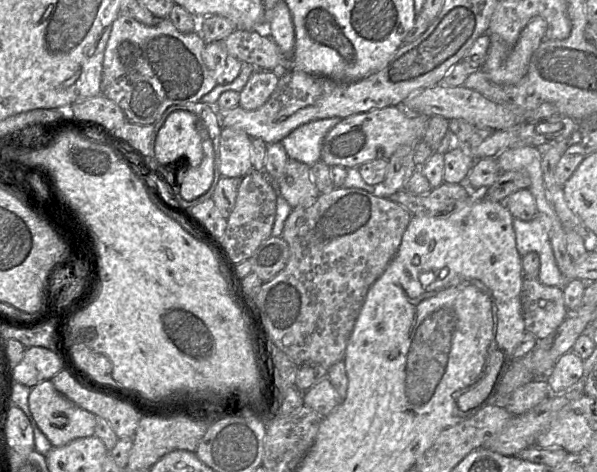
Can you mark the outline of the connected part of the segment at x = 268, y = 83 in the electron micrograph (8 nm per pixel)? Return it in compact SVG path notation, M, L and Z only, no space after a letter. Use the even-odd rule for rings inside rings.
M256 70L239 92L239 106L255 110L264 105L274 92L280 79L278 71Z

